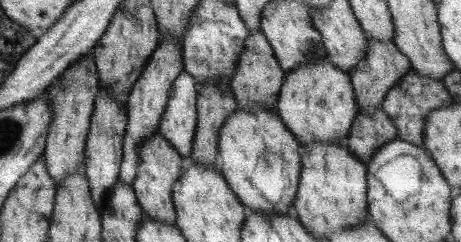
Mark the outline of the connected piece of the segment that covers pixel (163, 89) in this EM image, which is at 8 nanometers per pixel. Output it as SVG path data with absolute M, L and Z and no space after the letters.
M171 35L160 36L156 50L148 57L148 62L144 67L140 78L134 82L124 105L128 120L122 136L121 162L117 181L130 187L137 172L137 149L141 147L141 143L149 135L157 133L160 116L162 116L169 100L169 90L172 87L172 82L183 71L182 49L179 41Z

